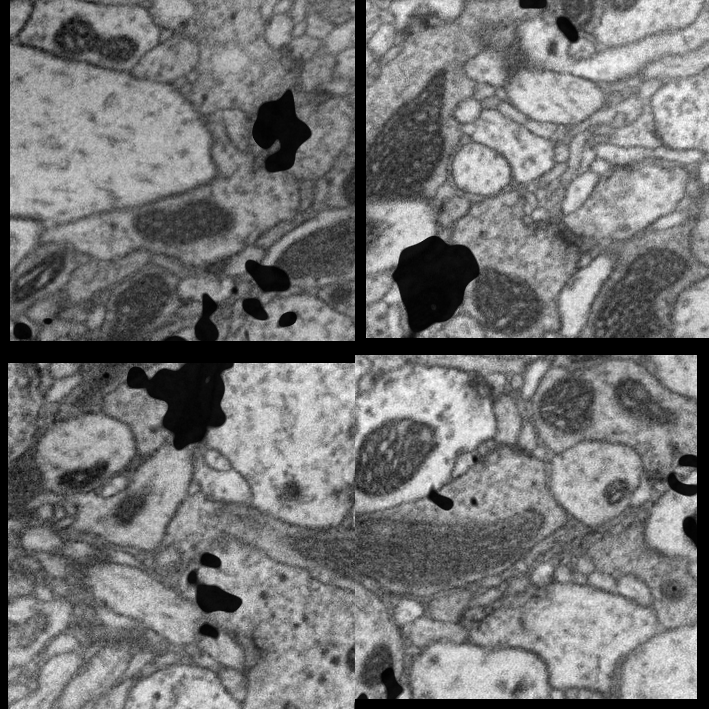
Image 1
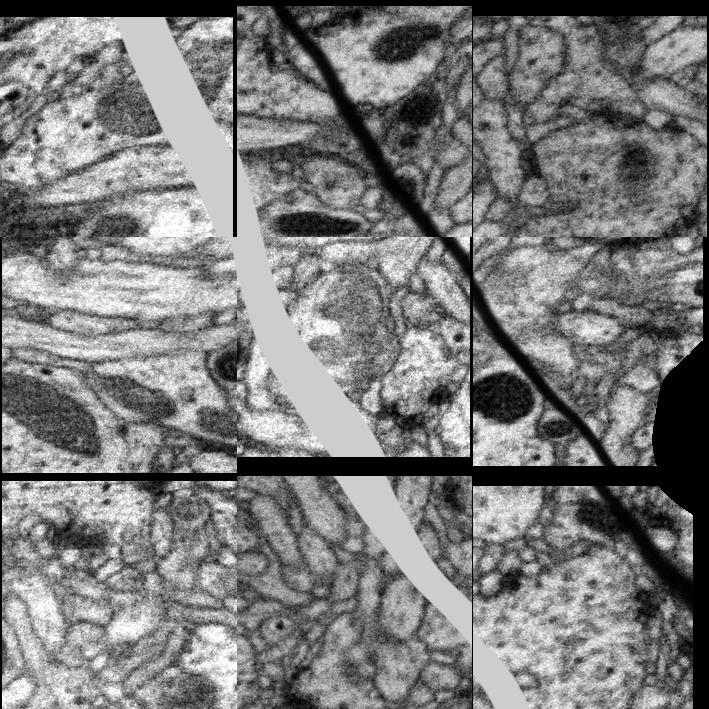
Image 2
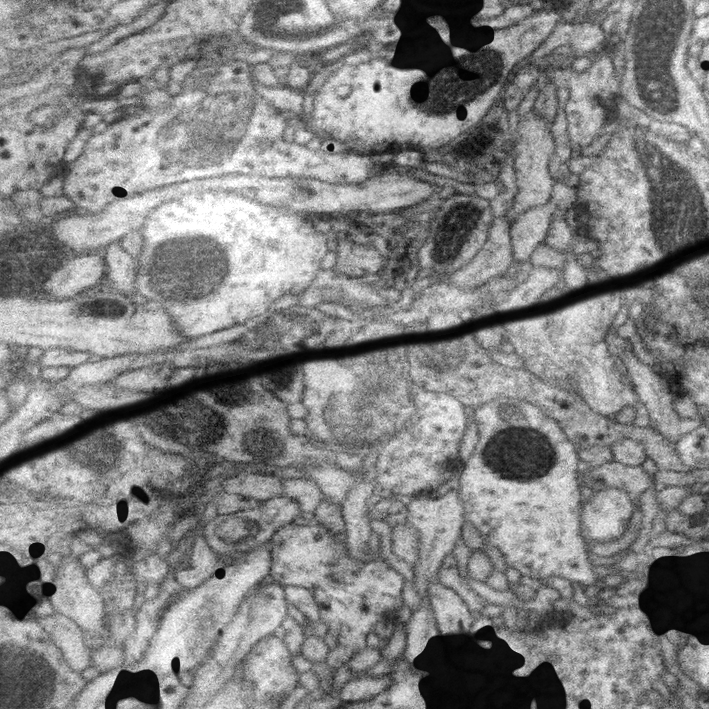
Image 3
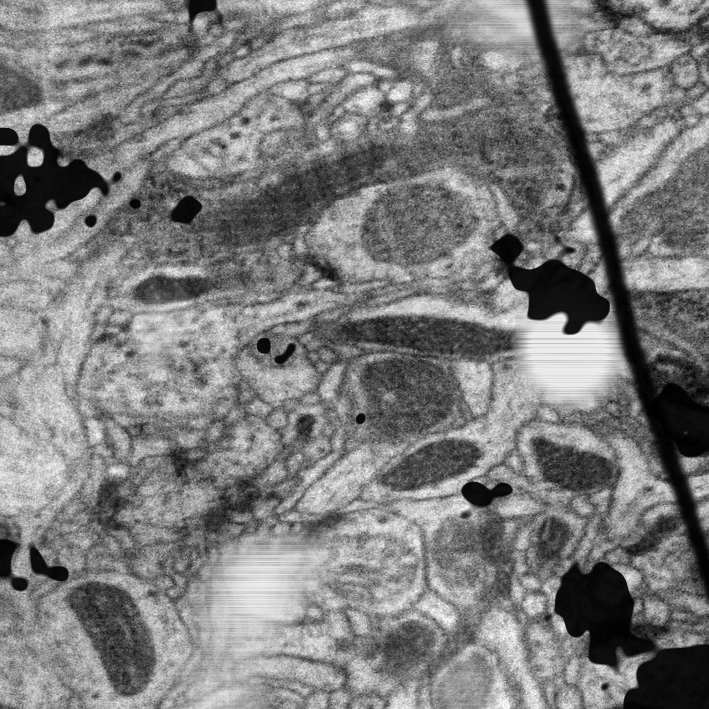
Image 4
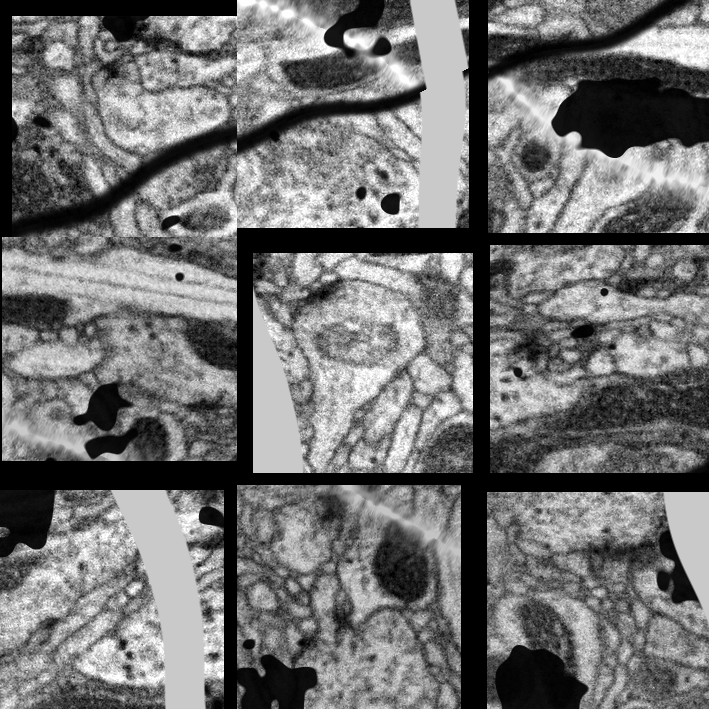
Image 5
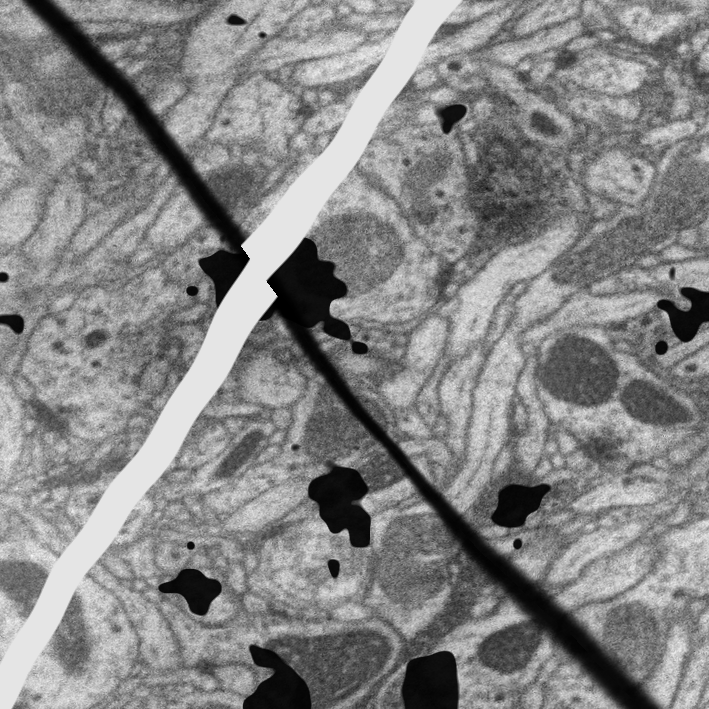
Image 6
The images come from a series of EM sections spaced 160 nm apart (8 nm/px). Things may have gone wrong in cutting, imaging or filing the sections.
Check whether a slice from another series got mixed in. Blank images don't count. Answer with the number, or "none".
1

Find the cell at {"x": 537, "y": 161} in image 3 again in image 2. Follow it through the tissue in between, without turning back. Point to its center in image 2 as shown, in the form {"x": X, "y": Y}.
{"x": 458, "y": 183}

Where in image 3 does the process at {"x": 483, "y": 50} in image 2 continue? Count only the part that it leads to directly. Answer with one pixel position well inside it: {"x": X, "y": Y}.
{"x": 593, "y": 96}

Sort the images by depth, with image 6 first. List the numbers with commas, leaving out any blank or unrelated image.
6, 4, 5, 2, 3

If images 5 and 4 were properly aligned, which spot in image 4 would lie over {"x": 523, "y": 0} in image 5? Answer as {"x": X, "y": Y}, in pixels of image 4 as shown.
{"x": 299, "y": 233}

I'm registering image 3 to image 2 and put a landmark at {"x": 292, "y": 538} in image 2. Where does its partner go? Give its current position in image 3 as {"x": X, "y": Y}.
{"x": 345, "y": 563}

